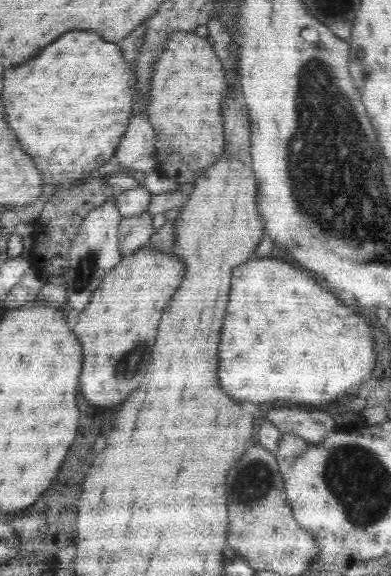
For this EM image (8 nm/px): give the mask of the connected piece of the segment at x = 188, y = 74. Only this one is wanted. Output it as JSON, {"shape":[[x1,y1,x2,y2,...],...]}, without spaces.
{"shape":[[172,31,168,35,168,47,164,47,164,53,154,65,150,87,148,111,156,135,158,167,164,177,176,183,193,183,204,167,216,161,224,149,220,105,226,79,222,63,216,59,216,53,206,39,186,31]]}

